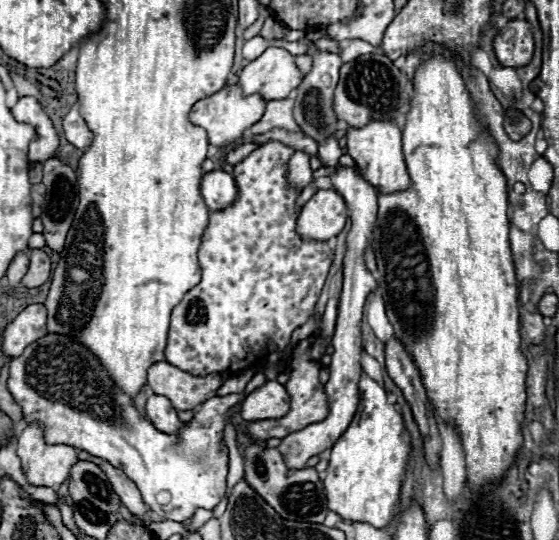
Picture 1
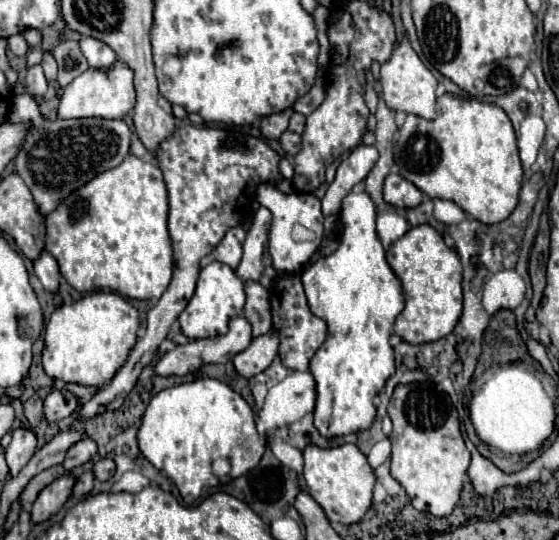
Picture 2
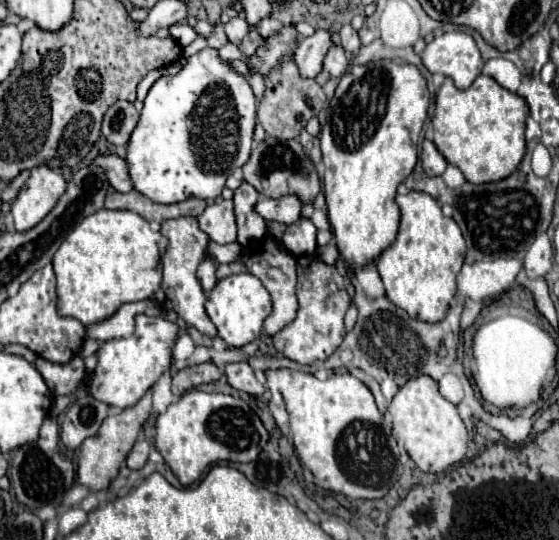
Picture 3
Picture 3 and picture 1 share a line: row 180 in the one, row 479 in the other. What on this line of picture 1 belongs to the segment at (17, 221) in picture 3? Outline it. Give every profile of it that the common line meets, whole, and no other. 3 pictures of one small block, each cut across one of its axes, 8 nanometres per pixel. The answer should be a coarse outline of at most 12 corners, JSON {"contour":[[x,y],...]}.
{"contour":[[38,424],[18,438],[28,484],[58,488],[76,448],[46,444]]}

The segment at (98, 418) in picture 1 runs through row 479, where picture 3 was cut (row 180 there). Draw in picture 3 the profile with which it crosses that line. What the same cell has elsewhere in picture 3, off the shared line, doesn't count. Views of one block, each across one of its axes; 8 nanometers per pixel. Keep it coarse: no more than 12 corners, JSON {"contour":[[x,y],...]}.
{"contour":[[206,46],[144,100],[126,152],[158,204],[220,196],[256,100]]}

